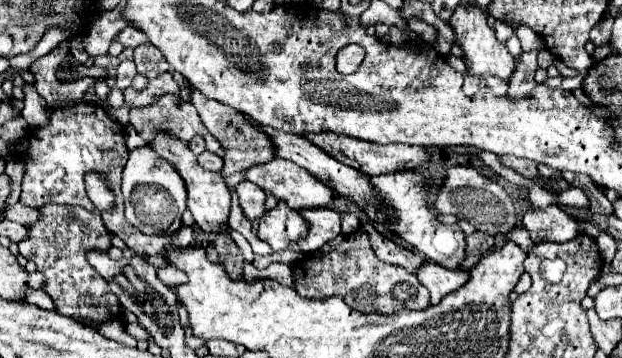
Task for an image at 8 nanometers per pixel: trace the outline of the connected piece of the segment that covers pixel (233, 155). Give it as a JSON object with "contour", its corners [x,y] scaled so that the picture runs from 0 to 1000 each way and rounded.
{"contour":[[[309,249],[309,288],[312,299],[318,304],[322,327],[325,327],[325,344],[331,349],[331,360],[347,383],[347,394],[363,416],[360,427],[360,466],[354,478],[354,489],[367,494],[370,483],[379,483],[379,478],[392,478],[405,461],[421,461],[421,455],[431,455],[437,450],[444,433],[441,433],[441,411],[437,411],[437,394],[421,372],[415,366],[412,355],[405,355],[402,344],[395,344],[395,332],[376,310],[373,299],[360,293],[360,288],[350,288],[350,282],[338,282],[331,277],[322,254]]]}

